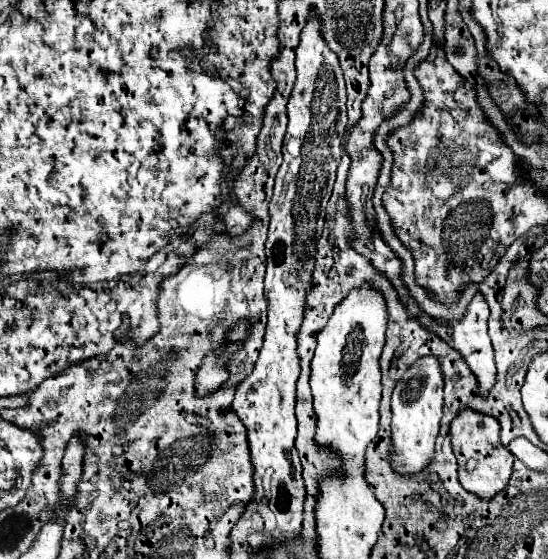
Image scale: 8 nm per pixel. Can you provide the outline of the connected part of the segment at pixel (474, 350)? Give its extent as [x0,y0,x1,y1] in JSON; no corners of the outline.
[432,293,496,397]

